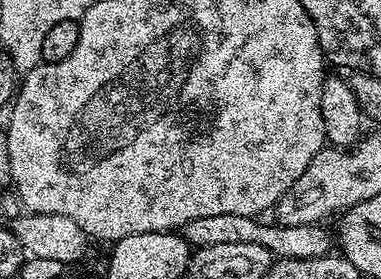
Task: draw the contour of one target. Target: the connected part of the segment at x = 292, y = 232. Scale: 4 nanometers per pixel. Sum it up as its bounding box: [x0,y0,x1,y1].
[182,214,331,259]

